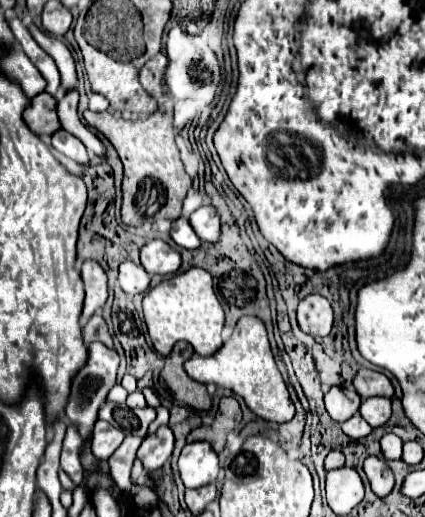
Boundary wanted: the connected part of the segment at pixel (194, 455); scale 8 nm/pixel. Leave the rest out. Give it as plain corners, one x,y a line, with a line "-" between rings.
209,442
185,444
179,456
179,472
185,488
199,488
213,482
219,472
219,460

